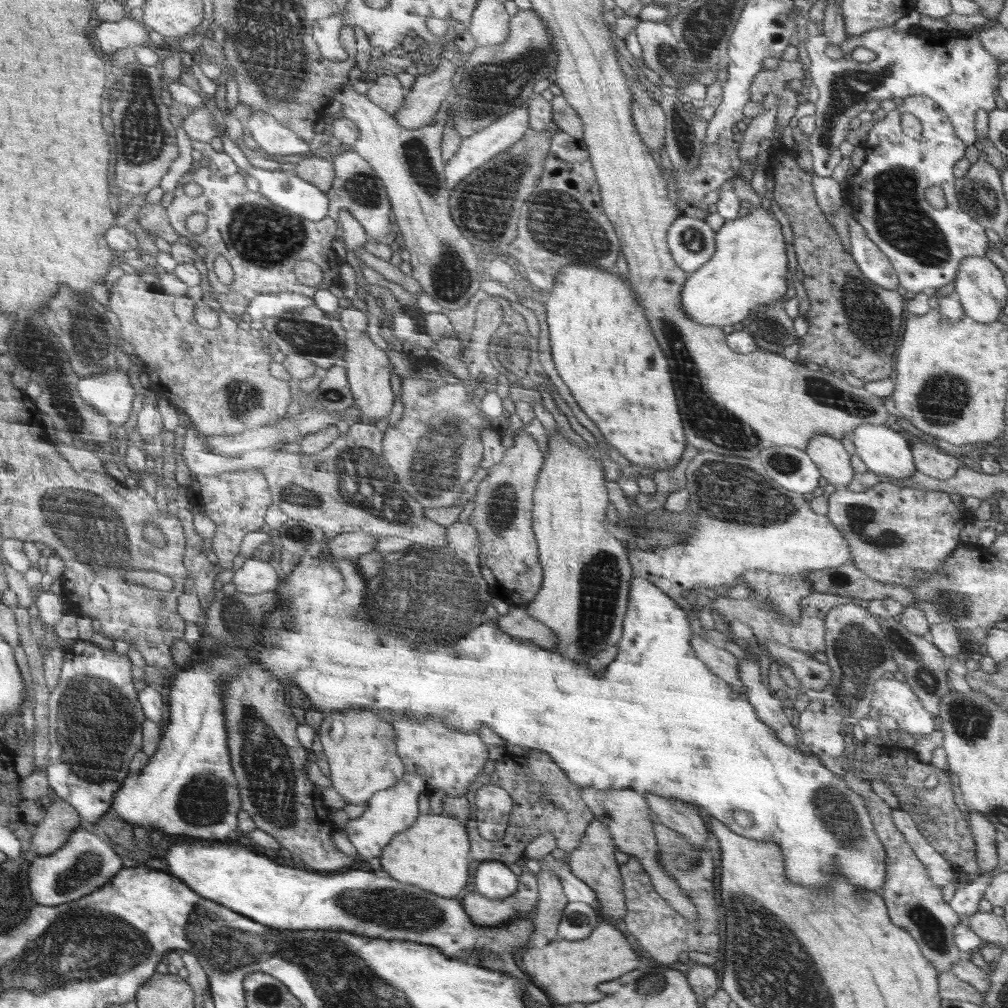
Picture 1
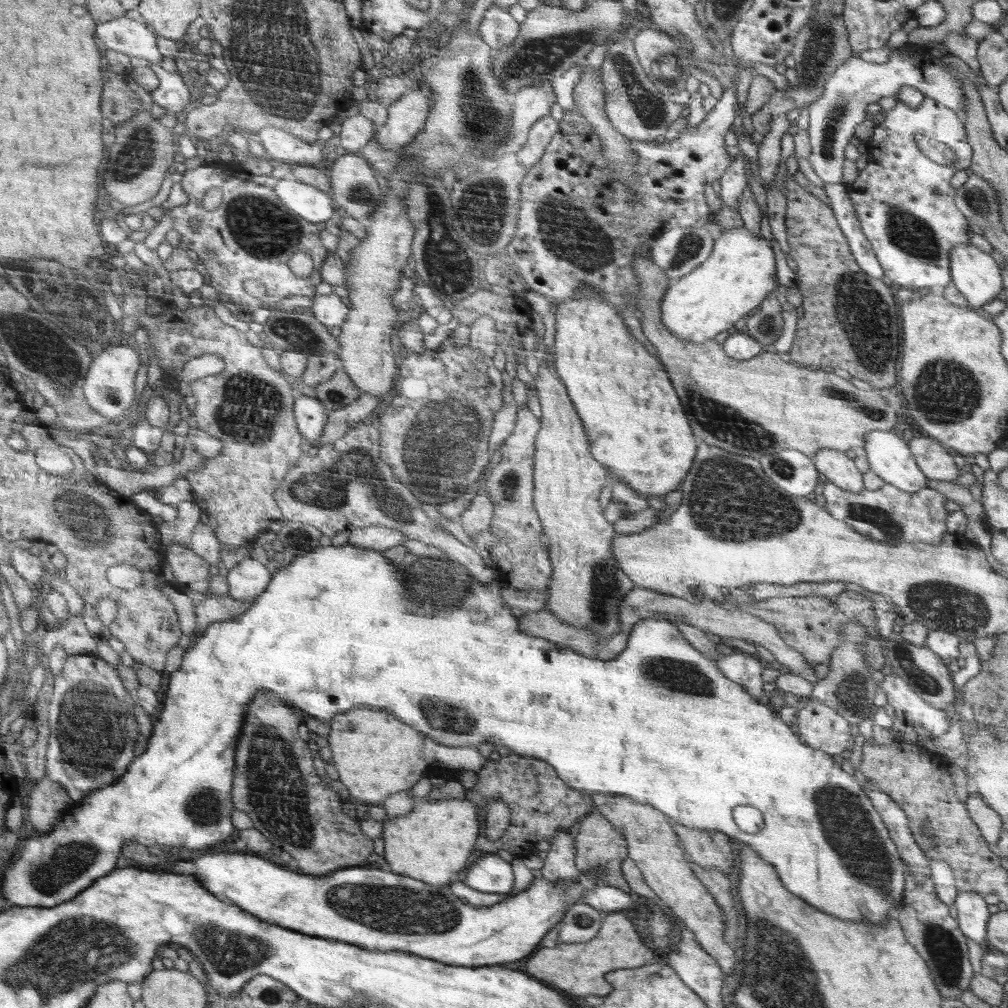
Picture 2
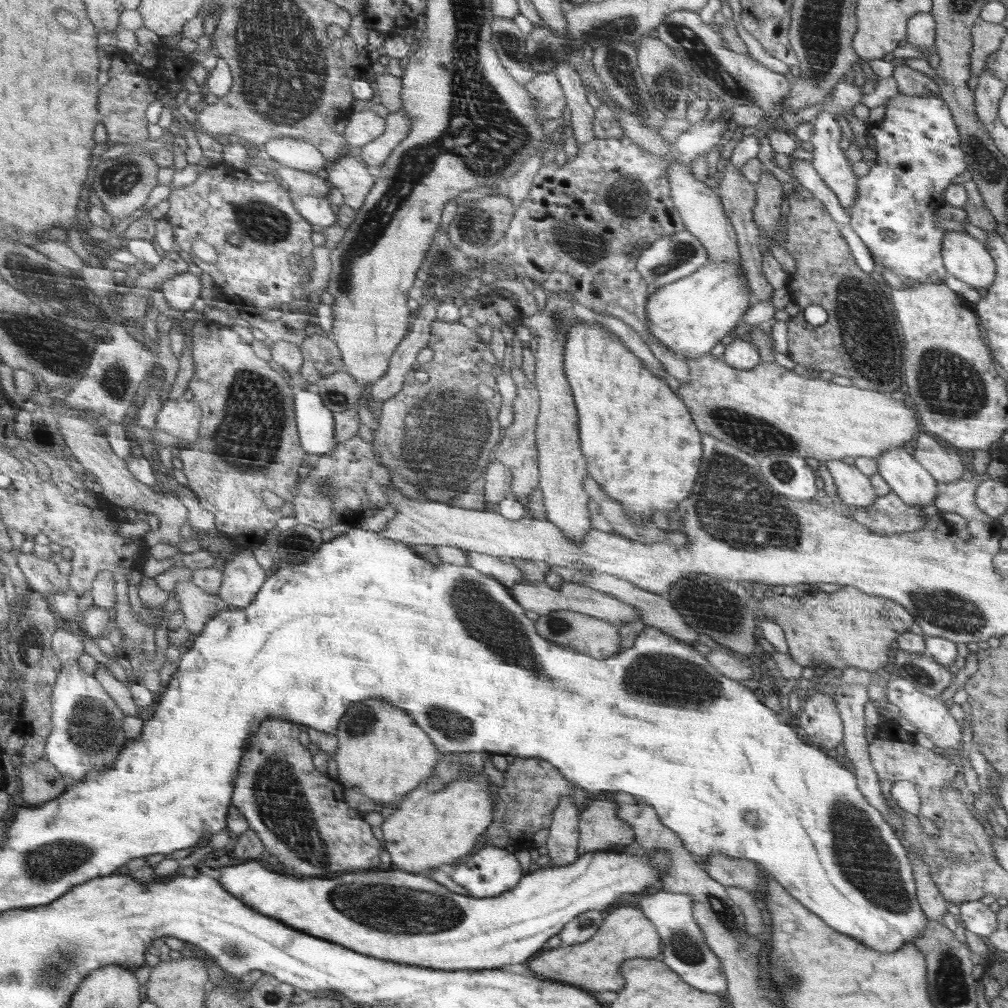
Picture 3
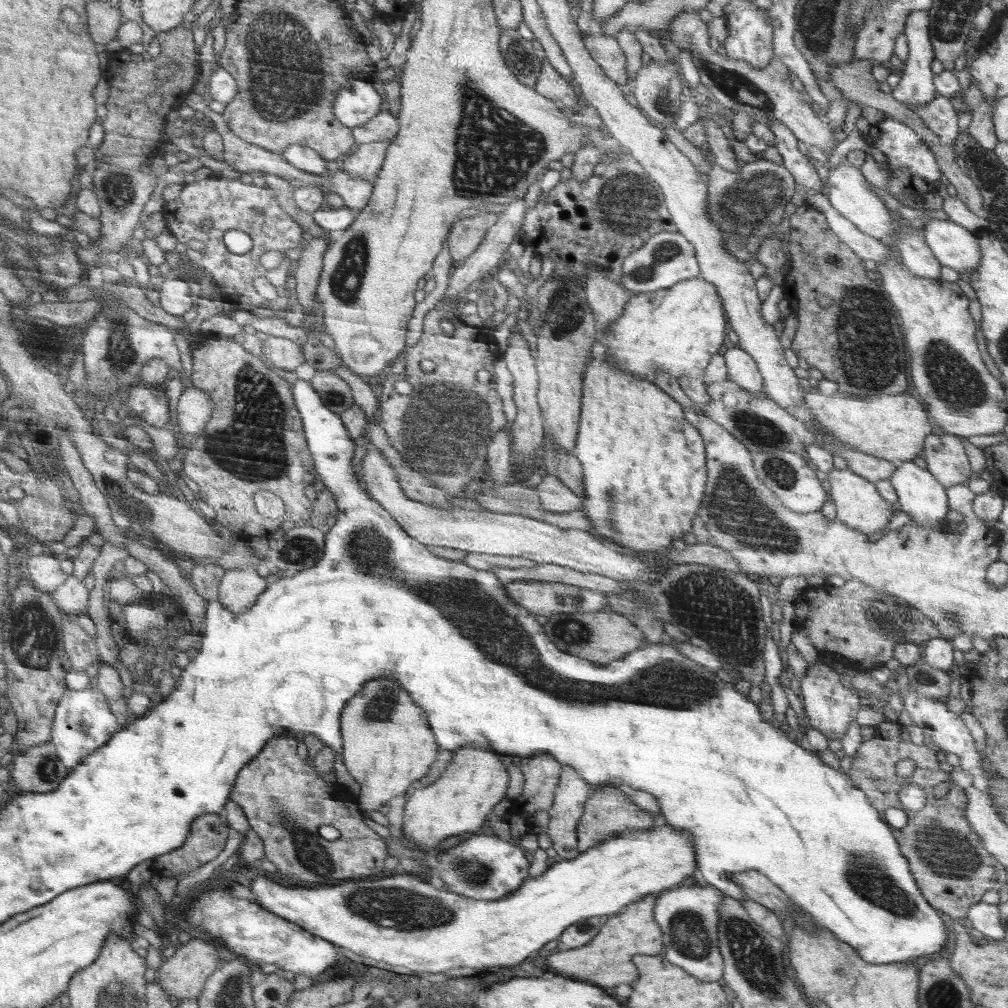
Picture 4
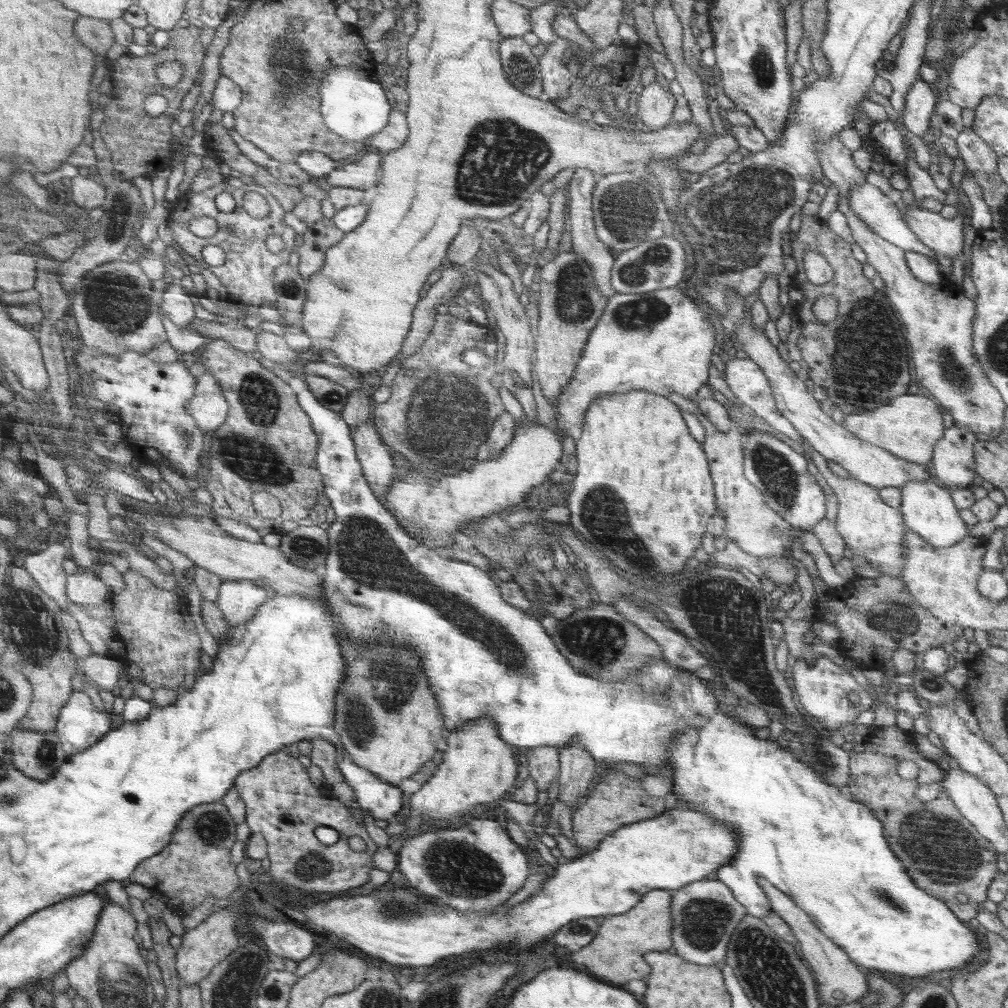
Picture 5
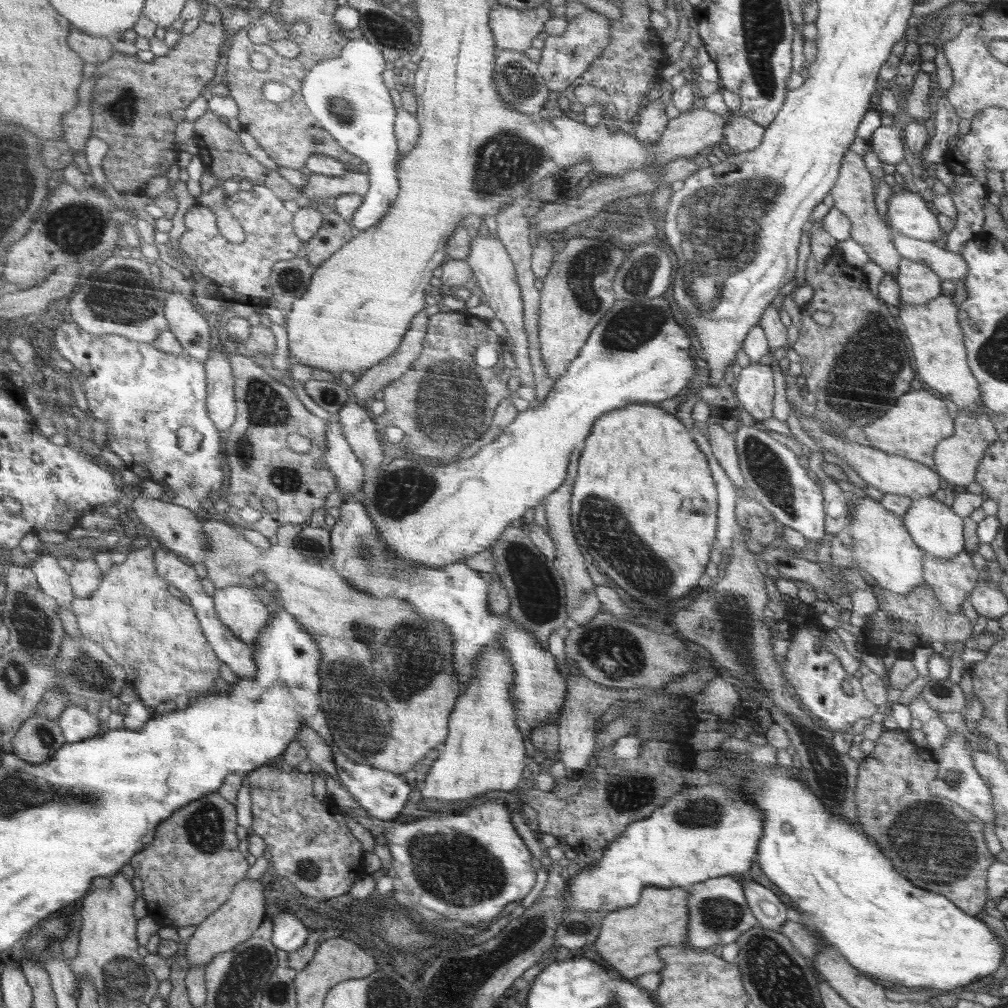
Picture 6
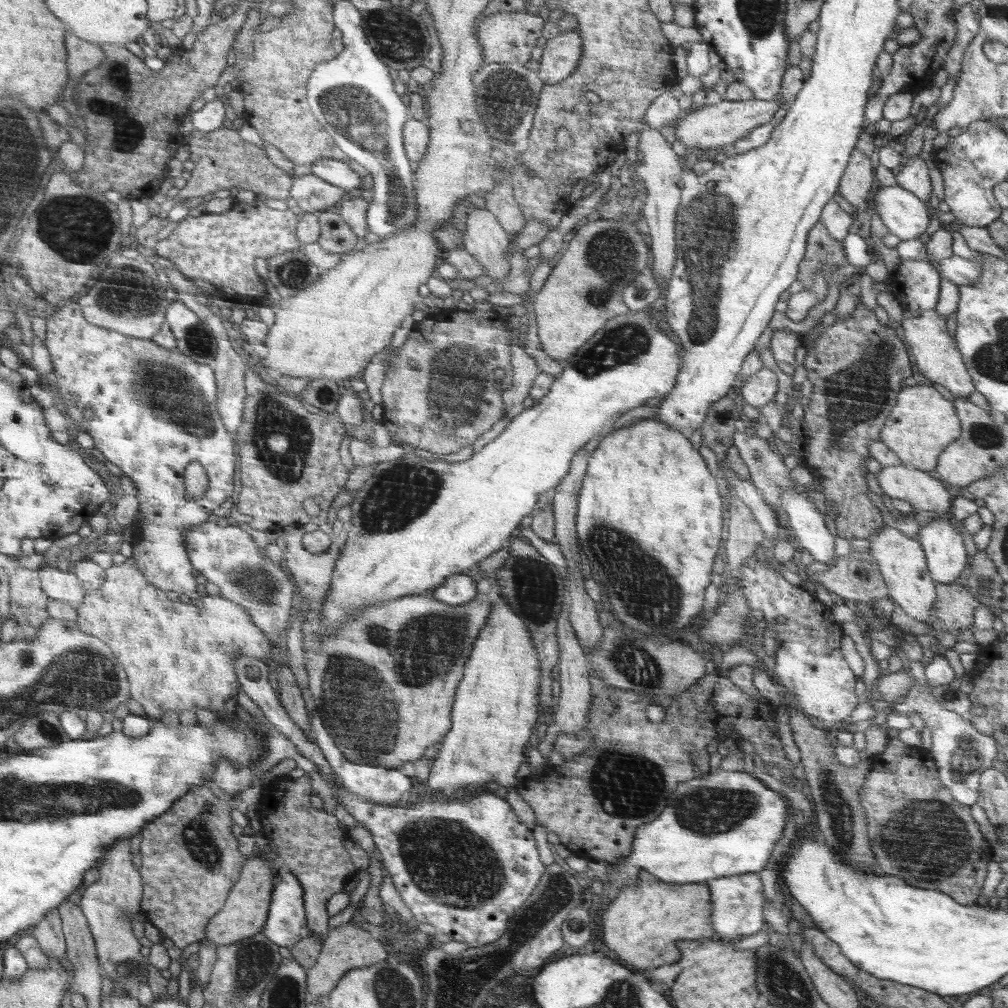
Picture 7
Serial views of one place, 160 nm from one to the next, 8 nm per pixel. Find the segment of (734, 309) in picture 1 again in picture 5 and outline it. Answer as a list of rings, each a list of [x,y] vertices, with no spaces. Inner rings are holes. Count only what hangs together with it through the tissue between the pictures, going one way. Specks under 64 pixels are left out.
[[[680,285],[672,286],[670,288],[660,289],[654,292],[648,292],[646,294],[622,294],[616,293],[612,295],[608,300],[608,306],[605,307],[605,312],[600,318],[600,322],[597,323],[596,328],[589,336],[588,344],[584,348],[584,356],[580,362],[578,362],[578,368],[574,378],[570,380],[570,386],[565,391],[565,394],[561,396],[560,402],[555,404],[555,412],[557,413],[555,418],[555,426],[559,432],[568,435],[568,431],[574,426],[578,426],[585,419],[585,412],[589,410],[590,405],[594,400],[600,399],[603,395],[610,395],[613,393],[630,393],[634,390],[644,390],[656,395],[668,397],[671,393],[682,395],[682,397],[690,397],[690,394],[694,394],[702,384],[704,380],[708,378],[708,372],[710,372],[710,350],[716,346],[716,330],[710,326],[708,322],[708,312],[704,312],[700,306],[694,304],[694,300],[690,300],[682,290]]]

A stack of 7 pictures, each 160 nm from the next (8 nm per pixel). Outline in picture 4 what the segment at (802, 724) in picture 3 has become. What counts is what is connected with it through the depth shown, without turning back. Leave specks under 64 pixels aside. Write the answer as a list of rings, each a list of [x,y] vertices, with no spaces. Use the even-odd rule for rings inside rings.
[[[819,660],[812,666],[808,665],[806,675],[801,678],[800,698],[811,728],[827,736],[830,732],[832,734],[844,732],[852,720],[856,722],[856,714],[859,714],[860,694],[856,694],[852,687],[842,686],[840,675],[836,670]]]

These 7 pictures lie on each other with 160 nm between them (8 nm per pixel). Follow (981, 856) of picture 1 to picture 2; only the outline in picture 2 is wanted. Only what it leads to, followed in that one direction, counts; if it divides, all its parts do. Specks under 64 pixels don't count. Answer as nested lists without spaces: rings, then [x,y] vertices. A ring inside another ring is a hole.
[[[970,793],[964,803],[966,810],[977,824],[990,849],[996,851],[994,842],[998,842],[1003,830],[1003,822],[1000,815],[986,804],[978,793]]]

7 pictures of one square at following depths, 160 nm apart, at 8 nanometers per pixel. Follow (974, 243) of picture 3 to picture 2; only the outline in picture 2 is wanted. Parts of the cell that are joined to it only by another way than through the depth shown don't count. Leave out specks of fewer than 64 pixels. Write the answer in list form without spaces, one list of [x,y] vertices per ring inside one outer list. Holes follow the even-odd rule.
[[[962,244],[952,252],[951,257],[954,285],[963,294],[963,298],[968,300],[972,310],[994,300],[1004,289],[1004,280],[1000,278],[1000,274],[1003,272],[1000,272],[1000,268],[994,262],[991,254],[986,254],[971,244]]]

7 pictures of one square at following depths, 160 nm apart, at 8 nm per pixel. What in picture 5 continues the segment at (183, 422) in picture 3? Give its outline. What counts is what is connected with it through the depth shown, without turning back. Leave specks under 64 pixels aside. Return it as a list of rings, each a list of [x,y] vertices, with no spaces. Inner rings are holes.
[[[206,372],[199,378],[196,397],[192,400],[191,413],[207,433],[216,430],[226,420],[229,411],[218,385],[218,379]]]

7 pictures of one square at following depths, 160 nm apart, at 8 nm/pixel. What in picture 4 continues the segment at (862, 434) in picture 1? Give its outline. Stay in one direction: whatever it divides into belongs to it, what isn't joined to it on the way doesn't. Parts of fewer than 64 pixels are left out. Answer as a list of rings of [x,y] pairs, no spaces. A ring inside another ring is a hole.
[[[905,460],[900,463],[897,470],[889,478],[892,486],[895,488],[900,509],[908,513],[914,523],[923,524],[924,526],[948,526],[944,524],[946,514],[948,514],[949,497],[945,491],[947,488],[929,471],[918,467],[913,461]]]

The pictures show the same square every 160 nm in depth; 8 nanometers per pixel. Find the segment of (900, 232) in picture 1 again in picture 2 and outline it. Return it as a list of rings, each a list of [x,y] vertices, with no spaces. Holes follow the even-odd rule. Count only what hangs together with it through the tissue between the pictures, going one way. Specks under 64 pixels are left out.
[[[924,96],[922,104],[916,108],[906,106],[902,101],[894,108],[886,111],[886,118],[874,127],[874,134],[867,145],[867,164],[860,171],[852,185],[845,185],[851,203],[854,205],[864,236],[870,241],[874,255],[884,274],[892,280],[895,286],[906,288],[930,288],[941,291],[949,284],[954,284],[952,271],[952,252],[968,242],[968,222],[954,206],[954,190],[950,186],[950,178],[971,166],[973,148],[968,142],[968,134],[964,122],[957,117],[954,109],[948,108],[941,101]],[[914,136],[925,136],[941,141],[956,154],[958,160],[952,166],[940,166],[928,160],[916,146]]]

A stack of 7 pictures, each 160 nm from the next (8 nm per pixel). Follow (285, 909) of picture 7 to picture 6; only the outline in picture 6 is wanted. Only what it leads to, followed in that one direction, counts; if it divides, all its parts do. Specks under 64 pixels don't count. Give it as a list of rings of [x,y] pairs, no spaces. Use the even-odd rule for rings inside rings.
[[[281,911],[272,920],[272,943],[289,952],[298,950],[307,941],[309,930],[294,914]]]

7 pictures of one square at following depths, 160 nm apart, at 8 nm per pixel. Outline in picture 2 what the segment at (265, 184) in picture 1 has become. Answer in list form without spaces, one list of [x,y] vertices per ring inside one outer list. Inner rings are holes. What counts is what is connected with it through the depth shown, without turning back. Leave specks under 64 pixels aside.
[[[292,174],[276,182],[273,190],[290,210],[311,223],[326,222],[337,209],[329,193],[296,181]]]

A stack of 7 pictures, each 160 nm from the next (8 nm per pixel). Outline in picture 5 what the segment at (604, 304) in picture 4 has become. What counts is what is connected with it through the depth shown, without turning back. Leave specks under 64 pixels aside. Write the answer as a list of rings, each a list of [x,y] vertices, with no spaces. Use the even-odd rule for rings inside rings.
[[[584,168],[574,170],[574,175],[567,187],[567,191],[571,196],[570,206],[567,208],[567,234],[571,235],[572,251],[590,265],[599,291],[609,300],[612,295],[618,293],[611,285],[611,268],[615,258],[611,256],[609,248],[597,238],[592,210],[592,191],[594,191],[595,178],[596,175],[590,170]]]

